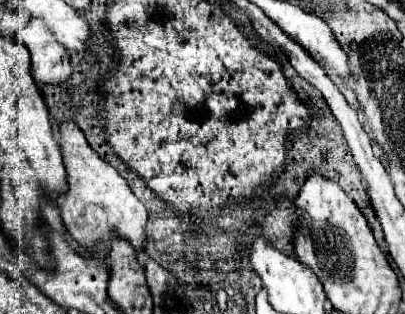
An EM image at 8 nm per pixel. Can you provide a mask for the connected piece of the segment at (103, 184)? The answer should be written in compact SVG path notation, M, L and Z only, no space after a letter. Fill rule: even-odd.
M73 121L59 123L59 141L61 153L67 169L67 191L57 197L57 207L61 211L61 219L69 235L81 243L85 251L93 251L95 241L107 237L107 231L117 231L121 237L129 239L135 251L145 249L145 225L147 225L147 209L133 195L127 181L107 163L103 161L87 143L85 135Z

